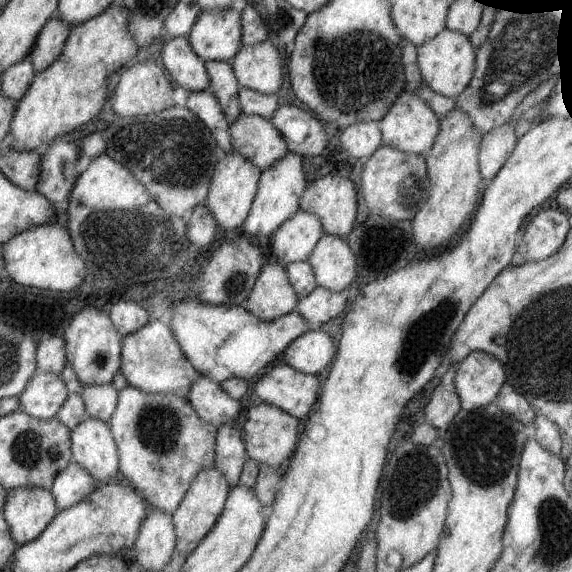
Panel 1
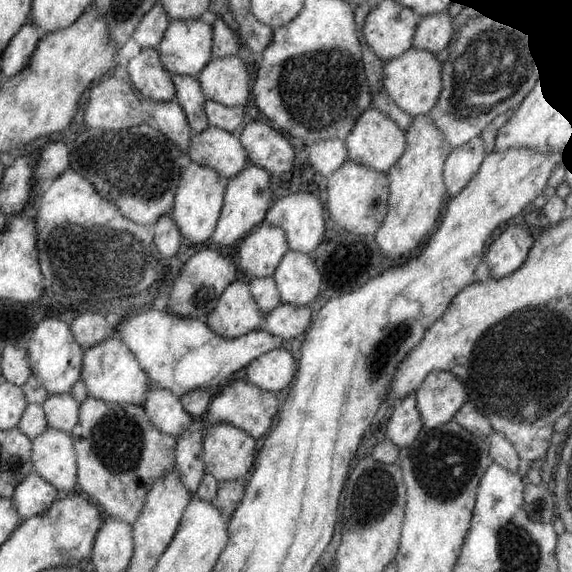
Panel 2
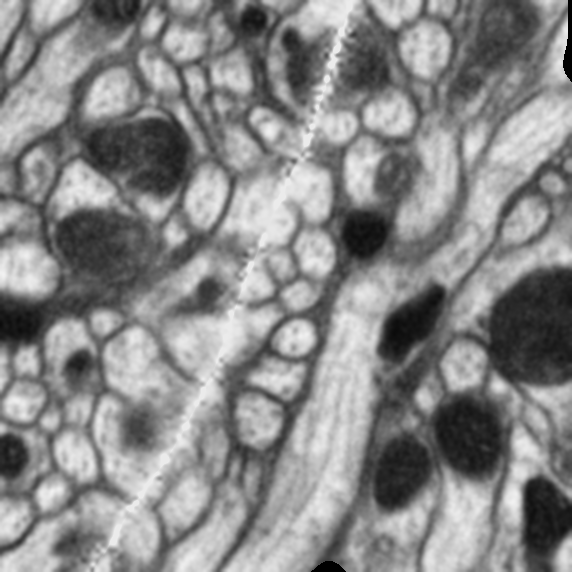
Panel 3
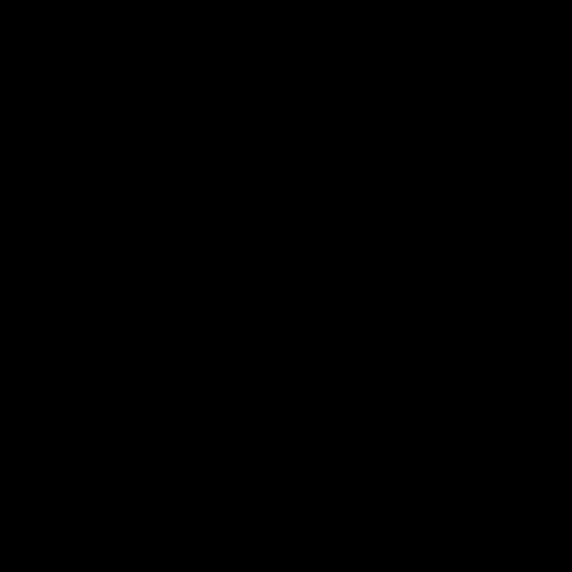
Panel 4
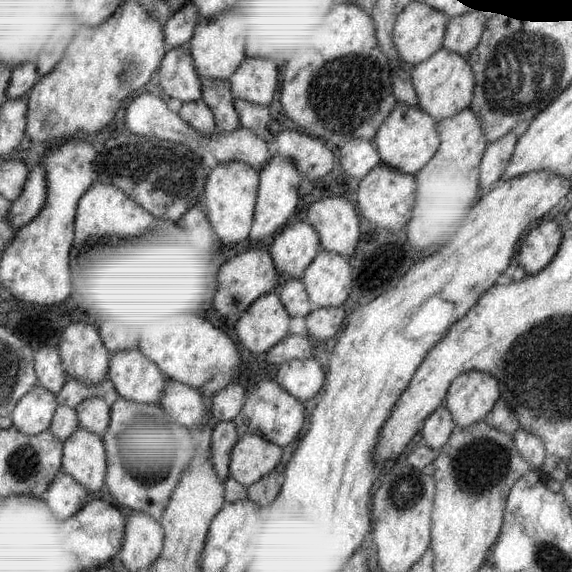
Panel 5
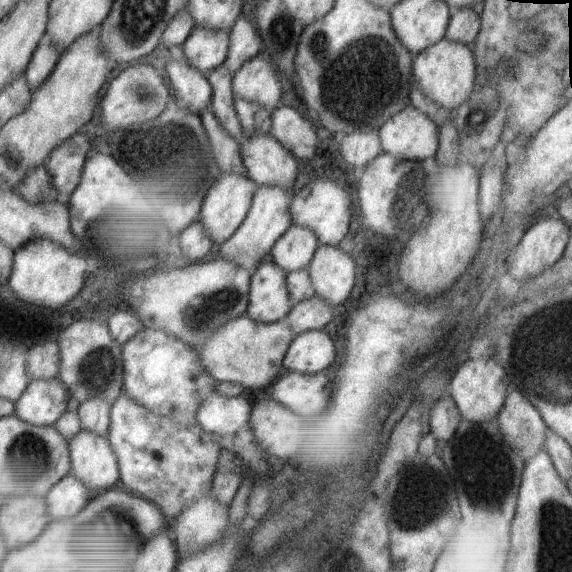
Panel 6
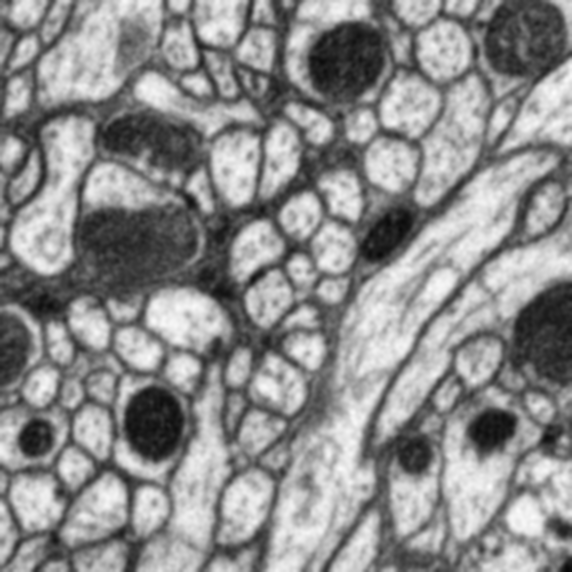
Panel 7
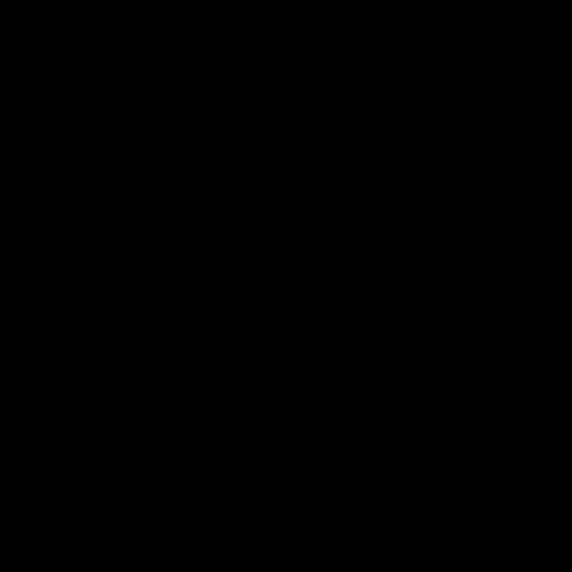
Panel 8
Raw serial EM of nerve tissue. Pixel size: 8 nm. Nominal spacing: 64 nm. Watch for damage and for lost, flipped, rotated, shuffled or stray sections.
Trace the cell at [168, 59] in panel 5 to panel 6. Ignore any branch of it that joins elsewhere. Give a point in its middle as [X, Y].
[192, 92]

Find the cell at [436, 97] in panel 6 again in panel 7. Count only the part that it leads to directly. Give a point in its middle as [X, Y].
[444, 51]

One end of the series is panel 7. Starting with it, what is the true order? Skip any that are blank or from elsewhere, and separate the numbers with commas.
7, 5, 2, 1, 3, 6

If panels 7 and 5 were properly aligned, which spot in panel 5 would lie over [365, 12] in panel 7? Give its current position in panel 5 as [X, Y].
[364, 41]

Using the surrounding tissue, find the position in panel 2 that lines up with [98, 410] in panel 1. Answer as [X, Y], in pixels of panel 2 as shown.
[59, 425]

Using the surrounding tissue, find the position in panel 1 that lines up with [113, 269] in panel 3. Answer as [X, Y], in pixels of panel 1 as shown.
[136, 267]

